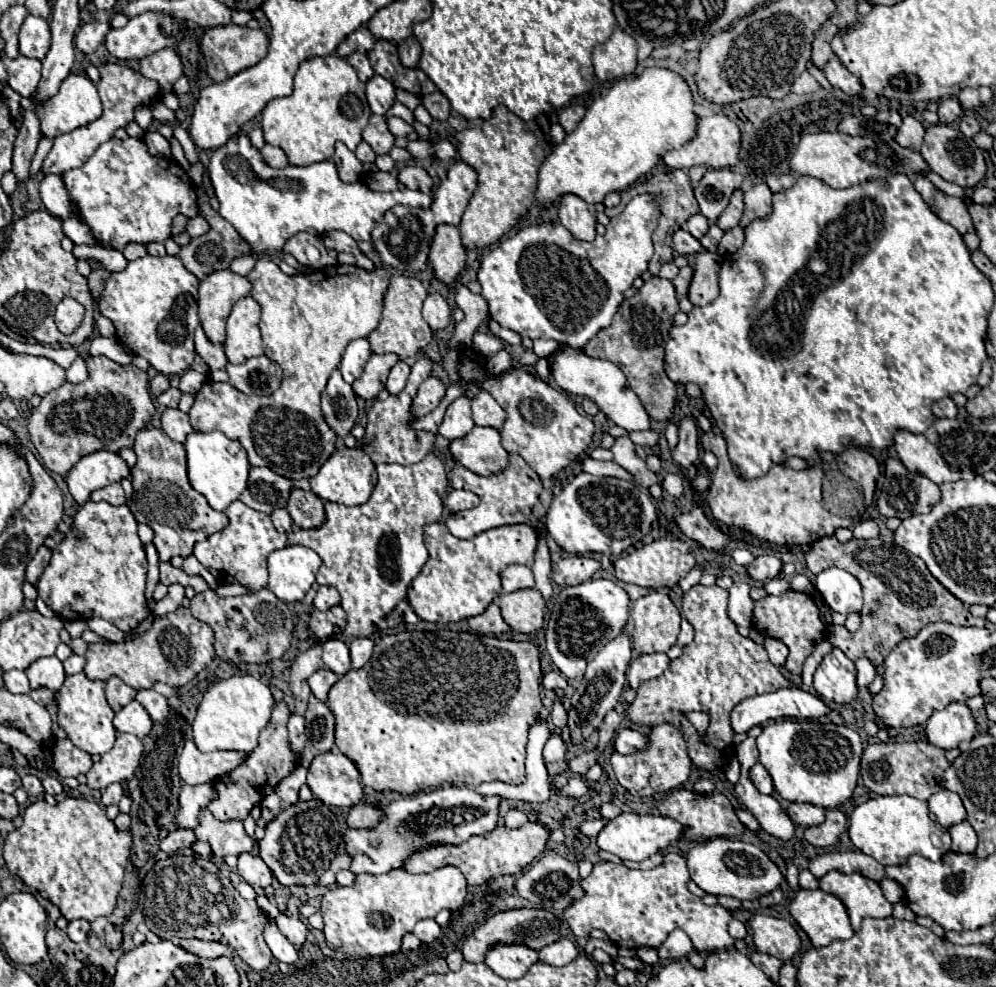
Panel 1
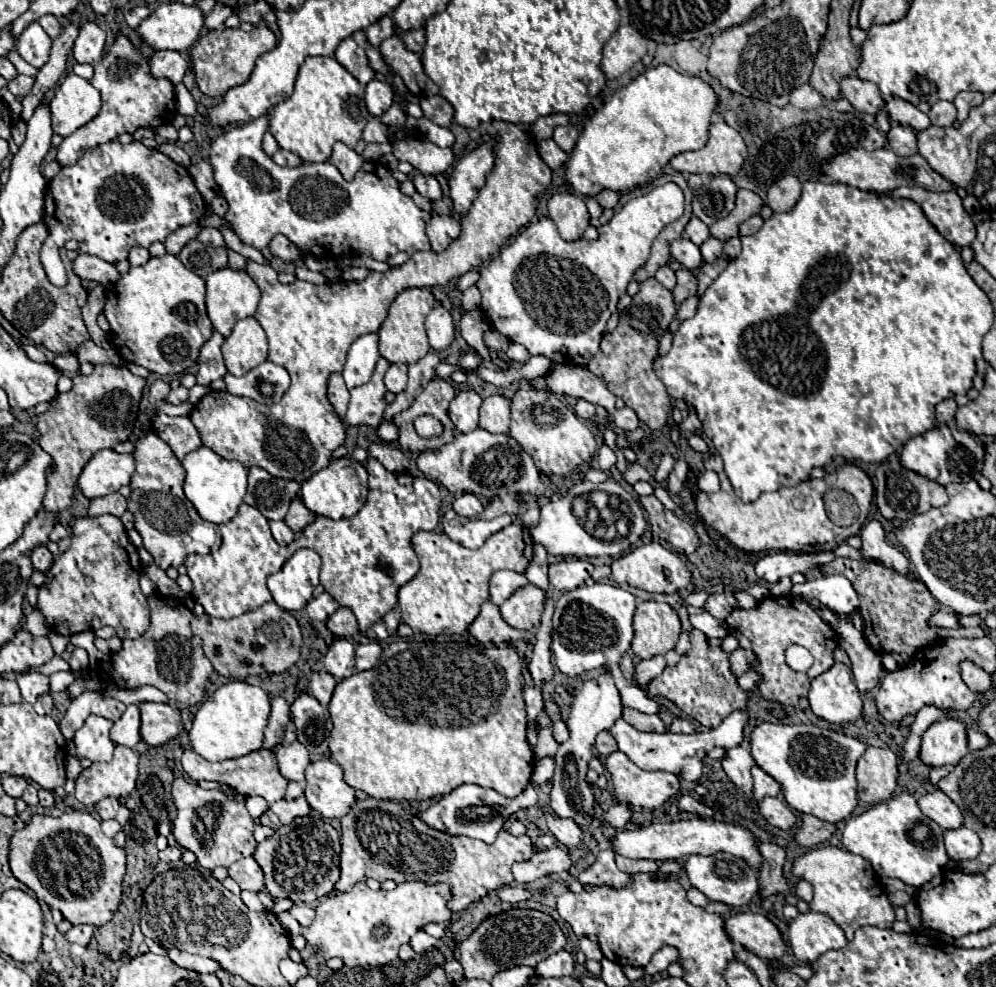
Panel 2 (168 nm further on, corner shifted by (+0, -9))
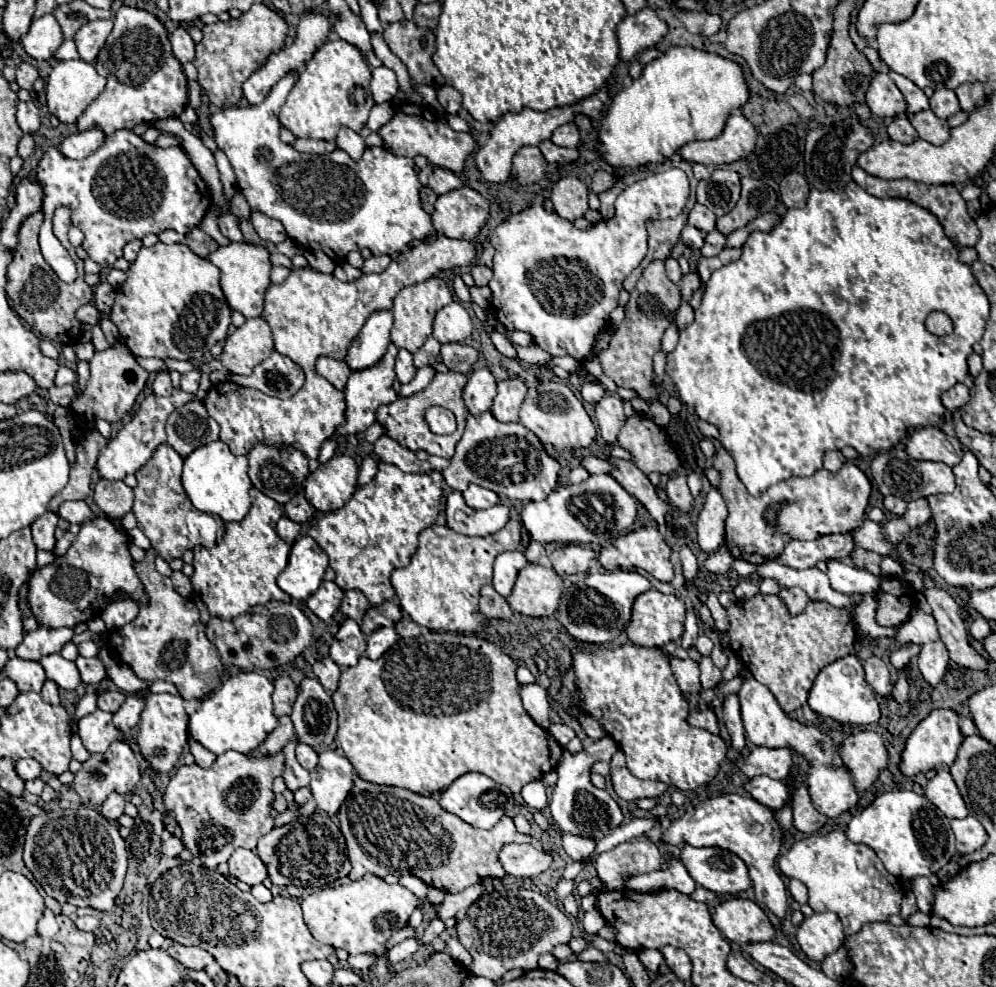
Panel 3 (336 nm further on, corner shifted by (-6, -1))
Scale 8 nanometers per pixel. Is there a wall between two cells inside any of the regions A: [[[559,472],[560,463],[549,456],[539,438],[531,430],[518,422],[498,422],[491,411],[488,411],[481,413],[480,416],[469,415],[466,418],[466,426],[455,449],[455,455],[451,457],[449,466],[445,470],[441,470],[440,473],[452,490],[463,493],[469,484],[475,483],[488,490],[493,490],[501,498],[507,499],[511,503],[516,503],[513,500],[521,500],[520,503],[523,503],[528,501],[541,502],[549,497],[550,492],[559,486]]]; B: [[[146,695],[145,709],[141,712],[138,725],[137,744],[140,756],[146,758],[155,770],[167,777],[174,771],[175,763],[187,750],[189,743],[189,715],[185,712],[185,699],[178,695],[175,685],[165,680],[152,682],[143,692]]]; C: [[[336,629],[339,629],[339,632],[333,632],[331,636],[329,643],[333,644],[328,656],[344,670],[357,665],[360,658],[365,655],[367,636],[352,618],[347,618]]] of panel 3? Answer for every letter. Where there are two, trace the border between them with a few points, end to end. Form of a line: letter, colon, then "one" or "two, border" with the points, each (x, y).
A: one
B: two, border (146, 695), (150, 692), (168, 692), (177, 695)
C: one

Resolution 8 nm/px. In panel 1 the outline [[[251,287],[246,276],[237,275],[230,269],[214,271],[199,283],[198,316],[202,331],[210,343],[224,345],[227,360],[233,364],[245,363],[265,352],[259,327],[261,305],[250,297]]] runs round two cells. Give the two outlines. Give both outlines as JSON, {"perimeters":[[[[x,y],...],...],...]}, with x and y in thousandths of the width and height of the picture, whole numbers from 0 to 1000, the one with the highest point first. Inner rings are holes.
{"perimeters":[[[[231,273],[215,275],[201,284],[199,292],[199,320],[203,335],[216,350],[225,350],[227,325],[234,309],[251,300],[252,287],[247,280]]],[[[254,301],[240,303],[227,325],[226,360],[234,369],[265,360],[261,335],[262,309]]]]}

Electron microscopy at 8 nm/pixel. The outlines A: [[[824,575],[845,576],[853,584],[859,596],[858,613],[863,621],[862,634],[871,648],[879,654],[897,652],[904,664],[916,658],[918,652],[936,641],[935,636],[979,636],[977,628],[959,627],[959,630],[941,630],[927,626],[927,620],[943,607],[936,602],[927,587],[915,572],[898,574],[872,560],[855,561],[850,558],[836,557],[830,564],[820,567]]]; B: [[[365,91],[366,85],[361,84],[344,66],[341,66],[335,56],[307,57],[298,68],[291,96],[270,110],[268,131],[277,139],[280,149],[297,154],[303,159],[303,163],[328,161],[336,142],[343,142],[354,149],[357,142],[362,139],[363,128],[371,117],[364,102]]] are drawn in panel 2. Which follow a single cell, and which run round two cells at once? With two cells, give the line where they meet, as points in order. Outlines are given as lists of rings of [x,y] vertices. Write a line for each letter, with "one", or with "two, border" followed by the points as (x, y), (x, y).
A: one
B: one

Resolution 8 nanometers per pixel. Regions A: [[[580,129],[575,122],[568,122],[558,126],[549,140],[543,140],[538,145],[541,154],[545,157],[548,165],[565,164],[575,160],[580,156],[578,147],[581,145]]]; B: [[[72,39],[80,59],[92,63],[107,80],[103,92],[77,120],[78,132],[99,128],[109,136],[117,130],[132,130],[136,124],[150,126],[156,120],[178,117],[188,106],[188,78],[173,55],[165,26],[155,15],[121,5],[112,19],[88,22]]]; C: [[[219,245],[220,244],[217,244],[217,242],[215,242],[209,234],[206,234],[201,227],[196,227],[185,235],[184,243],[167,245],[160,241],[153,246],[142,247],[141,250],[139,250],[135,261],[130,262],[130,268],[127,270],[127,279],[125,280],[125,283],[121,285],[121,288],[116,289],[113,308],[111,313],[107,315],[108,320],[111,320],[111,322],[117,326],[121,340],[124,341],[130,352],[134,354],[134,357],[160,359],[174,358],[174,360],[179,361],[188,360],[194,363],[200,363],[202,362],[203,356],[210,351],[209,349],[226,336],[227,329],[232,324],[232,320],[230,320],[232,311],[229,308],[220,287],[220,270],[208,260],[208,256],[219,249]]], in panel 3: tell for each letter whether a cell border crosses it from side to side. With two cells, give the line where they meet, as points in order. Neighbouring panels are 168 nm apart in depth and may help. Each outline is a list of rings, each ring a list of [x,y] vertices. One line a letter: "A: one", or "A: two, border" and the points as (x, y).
A: two, border (550, 138), (558, 145), (577, 149)
B: two, border (113, 18), (112, 29), (93, 63)
C: two, border (184, 242), (194, 253), (207, 259)

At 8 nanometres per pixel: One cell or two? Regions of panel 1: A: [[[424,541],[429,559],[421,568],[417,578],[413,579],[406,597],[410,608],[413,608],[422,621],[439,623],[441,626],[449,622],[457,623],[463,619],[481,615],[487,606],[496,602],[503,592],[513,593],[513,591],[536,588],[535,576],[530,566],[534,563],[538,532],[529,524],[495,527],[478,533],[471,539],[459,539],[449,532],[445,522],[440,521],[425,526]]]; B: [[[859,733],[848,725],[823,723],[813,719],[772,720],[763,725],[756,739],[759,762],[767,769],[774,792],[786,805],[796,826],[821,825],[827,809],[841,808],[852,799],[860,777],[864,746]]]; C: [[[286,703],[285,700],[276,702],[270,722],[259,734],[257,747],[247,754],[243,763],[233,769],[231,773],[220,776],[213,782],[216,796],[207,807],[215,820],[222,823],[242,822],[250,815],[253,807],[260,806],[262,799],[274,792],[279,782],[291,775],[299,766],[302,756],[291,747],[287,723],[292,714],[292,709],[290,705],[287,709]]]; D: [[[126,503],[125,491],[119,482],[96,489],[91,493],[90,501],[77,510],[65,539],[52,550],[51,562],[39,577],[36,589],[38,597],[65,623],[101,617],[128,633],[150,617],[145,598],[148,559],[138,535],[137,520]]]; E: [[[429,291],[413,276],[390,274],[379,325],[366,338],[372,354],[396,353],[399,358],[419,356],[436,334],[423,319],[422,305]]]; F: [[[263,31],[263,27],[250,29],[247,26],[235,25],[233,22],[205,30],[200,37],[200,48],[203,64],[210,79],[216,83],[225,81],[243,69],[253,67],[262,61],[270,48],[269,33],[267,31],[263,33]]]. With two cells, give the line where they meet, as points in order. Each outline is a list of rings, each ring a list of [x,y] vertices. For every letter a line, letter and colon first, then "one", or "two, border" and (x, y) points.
A: two, border (529, 566), (518, 563), (511, 564), (500, 575), (500, 583), (504, 591)
B: two, border (786, 803), (810, 802), (827, 808)
C: one
D: two, border (90, 500), (106, 501), (113, 505), (126, 504)
E: one
F: one

